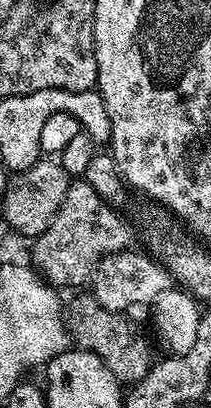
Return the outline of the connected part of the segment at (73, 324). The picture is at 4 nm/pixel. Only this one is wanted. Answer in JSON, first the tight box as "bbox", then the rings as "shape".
{"bbox":[67,295,151,383],"shape":[[[91,295],[77,297],[67,305],[67,328],[76,348],[99,355],[99,359],[107,363],[111,375],[115,375],[122,383],[141,381],[151,364],[149,341],[144,331],[129,317],[132,316],[103,308]]]}

